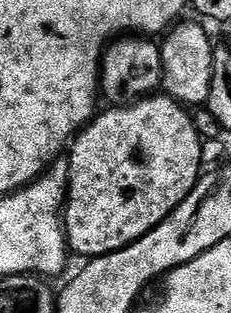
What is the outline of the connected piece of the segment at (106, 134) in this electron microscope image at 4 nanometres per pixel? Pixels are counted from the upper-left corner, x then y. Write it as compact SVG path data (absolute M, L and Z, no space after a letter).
M152 96L132 106L116 106L104 111L104 114L103 111L96 113L69 147L71 158L63 224L68 247L83 258L118 255L129 244L150 234L154 226L165 221L183 203L185 196L189 196L204 169L204 139L199 137L194 117L172 98Z

